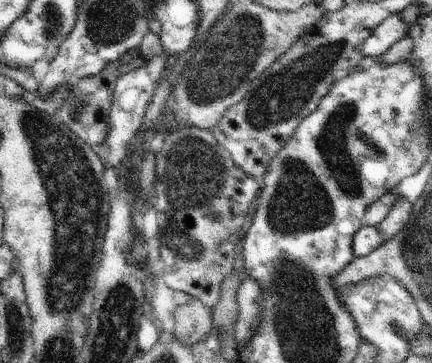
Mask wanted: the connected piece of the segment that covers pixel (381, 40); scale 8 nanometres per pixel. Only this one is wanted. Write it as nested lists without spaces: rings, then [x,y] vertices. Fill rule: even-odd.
[[[396,12],[388,16],[384,22],[377,26],[372,34],[362,44],[362,56],[371,59],[376,56],[382,56],[387,50],[390,50],[398,40],[404,40],[410,36],[410,27],[412,24],[407,23],[400,16],[401,12]]]

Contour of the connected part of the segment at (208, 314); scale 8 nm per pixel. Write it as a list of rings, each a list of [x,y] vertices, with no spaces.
[[[200,299],[178,305],[174,312],[174,336],[184,346],[200,344],[211,331],[213,309]]]

